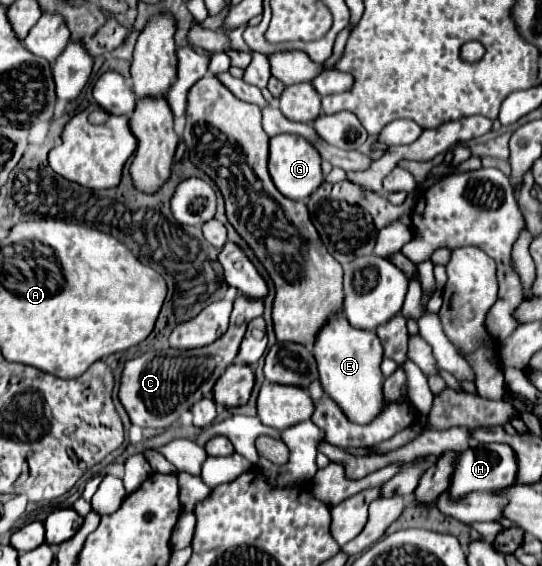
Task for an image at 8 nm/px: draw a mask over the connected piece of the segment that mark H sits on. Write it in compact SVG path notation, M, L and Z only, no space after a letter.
M478 444L478 446L470 446L468 450L464 450L458 456L448 490L450 490L452 498L460 498L474 490L486 490L486 492L504 490L516 482L516 474L518 474L518 462L516 462L516 454L514 454L512 446L508 446L508 444Z

